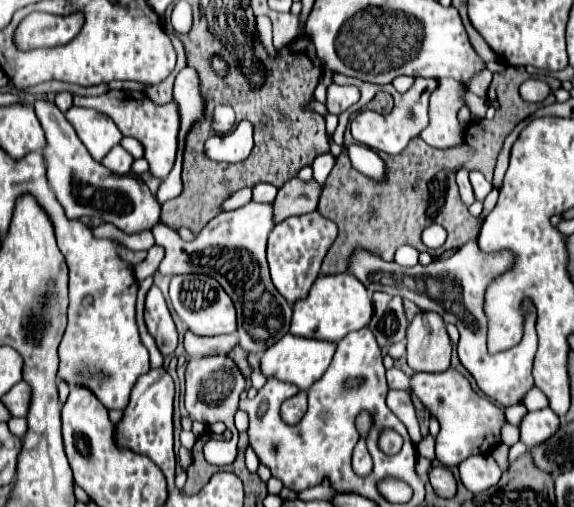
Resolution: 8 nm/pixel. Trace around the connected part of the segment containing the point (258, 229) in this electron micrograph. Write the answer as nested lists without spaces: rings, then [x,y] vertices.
[[[250,202],[238,210],[214,216],[192,242],[184,242],[178,236],[160,240],[166,250],[160,262],[160,274],[206,274],[218,280],[236,306],[240,346],[256,354],[274,346],[288,332],[292,316],[290,304],[274,288],[268,272],[266,238],[272,228],[272,204]]]

